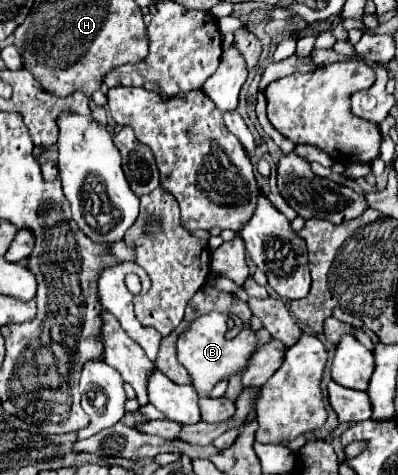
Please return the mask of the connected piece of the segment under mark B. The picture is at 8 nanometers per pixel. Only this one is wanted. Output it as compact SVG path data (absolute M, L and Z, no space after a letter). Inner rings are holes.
M210 312L198 320L194 320L186 332L180 334L178 338L178 360L180 364L190 372L192 376L192 384L196 386L200 396L208 396L212 386L224 378L224 376L232 376L238 374L248 358L252 356L252 352L256 350L256 336L250 328L240 330L234 338L228 338L228 316L226 314L216 314Z

